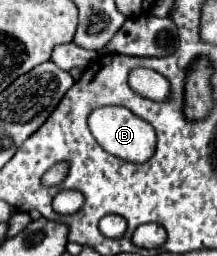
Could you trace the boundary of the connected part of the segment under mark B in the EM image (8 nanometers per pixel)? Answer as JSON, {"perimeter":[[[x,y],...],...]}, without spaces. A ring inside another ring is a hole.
{"perimeter":[[[107,106],[97,108],[89,116],[89,128],[95,140],[113,156],[119,156],[123,160],[131,162],[145,162],[155,152],[155,130],[145,120],[137,118],[131,110],[123,106]]]}

